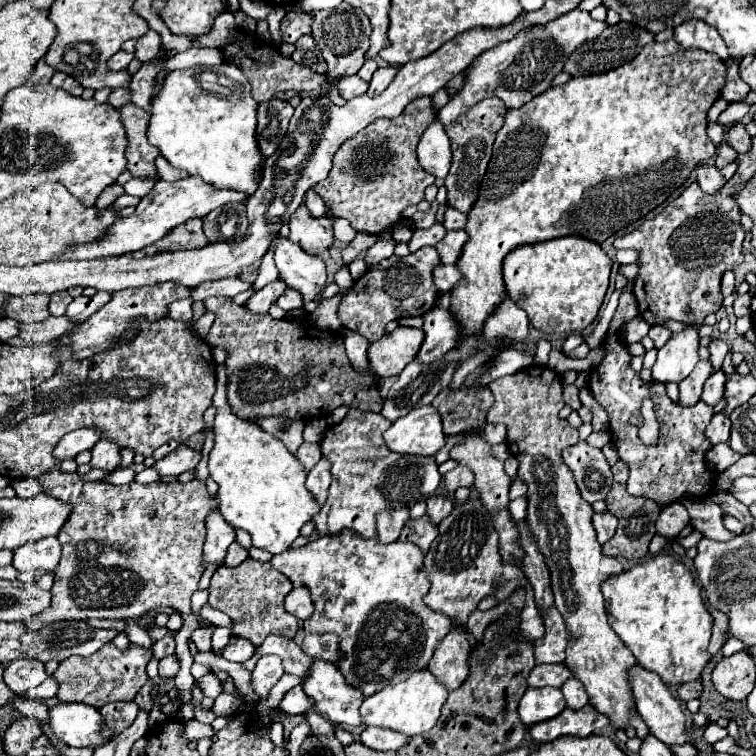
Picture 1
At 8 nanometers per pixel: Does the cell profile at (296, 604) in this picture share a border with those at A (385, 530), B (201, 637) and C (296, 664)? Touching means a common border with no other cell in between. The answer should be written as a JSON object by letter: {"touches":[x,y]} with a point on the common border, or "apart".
{"A":"apart","B":"apart","C":"apart"}

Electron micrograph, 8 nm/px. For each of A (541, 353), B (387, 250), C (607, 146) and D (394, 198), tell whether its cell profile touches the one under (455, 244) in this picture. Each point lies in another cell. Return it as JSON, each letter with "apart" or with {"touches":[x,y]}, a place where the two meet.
{"A":"apart","B":"apart","C":{"touches":[463,246]},"D":"apart"}

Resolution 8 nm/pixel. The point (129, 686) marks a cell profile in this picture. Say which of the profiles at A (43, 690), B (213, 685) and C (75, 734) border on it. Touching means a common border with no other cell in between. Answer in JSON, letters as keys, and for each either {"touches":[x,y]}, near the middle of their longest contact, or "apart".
{"A":{"touches":[57,683]},"B":"apart","C":{"touches":[81,703]}}

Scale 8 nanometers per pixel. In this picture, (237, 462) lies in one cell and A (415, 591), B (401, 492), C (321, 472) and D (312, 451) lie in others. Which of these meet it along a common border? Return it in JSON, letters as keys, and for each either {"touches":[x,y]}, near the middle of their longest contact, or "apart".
{"A":{"touches":[282,551]},"B":{"touches":[317,512]},"C":{"touches":[311,491]},"D":{"touches":[300,462]}}

